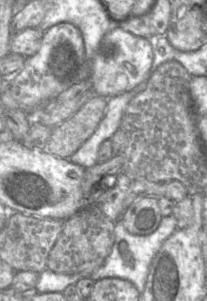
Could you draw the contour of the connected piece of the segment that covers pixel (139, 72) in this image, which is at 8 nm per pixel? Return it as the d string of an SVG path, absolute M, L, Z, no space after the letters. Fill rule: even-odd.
M114 25L101 40L93 60L90 79L95 94L110 98L131 91L144 80L153 64L153 60L152 39L132 35Z

